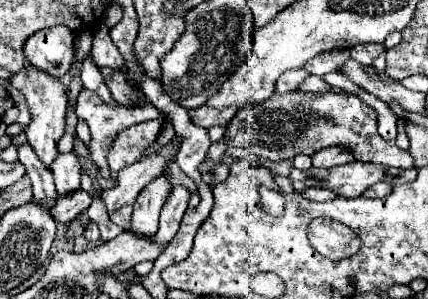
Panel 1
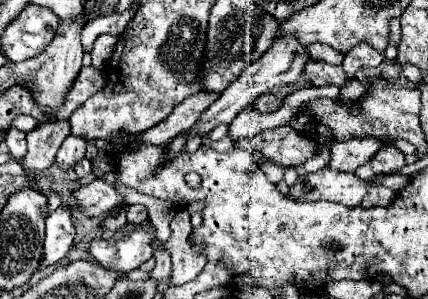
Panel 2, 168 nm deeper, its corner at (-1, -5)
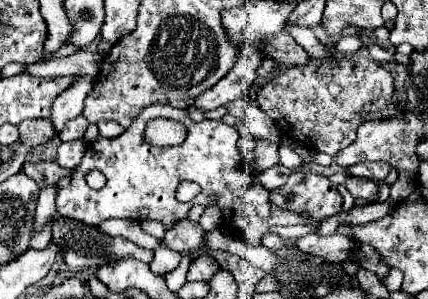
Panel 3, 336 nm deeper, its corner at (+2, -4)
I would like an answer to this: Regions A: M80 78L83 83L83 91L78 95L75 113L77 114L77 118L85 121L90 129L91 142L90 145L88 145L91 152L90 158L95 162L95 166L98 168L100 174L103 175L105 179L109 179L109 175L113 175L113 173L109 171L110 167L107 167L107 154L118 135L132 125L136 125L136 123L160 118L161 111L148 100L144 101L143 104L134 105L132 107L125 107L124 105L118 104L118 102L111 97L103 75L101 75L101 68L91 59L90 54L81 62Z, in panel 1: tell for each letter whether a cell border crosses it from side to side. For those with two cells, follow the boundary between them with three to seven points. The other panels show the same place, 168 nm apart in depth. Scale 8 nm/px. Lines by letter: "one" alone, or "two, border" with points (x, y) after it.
A: two, border (83, 91), (94, 92), (106, 104), (118, 104)

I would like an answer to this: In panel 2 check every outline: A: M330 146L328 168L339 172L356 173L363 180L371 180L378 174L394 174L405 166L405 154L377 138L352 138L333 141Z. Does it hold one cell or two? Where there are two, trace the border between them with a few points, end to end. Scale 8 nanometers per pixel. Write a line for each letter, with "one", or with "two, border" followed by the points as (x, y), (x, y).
A: two, border (384, 142), (373, 156), (360, 165), (355, 172)

